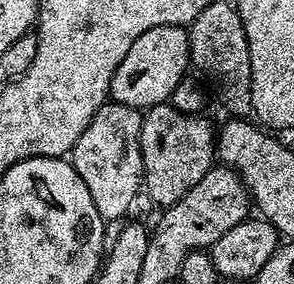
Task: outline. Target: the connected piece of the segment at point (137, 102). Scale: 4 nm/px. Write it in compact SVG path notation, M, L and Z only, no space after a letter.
M157 26L148 28L144 36L128 48L128 56L120 60L110 81L110 98L113 101L145 111L171 101L171 94L184 79L186 66L191 65L190 35L185 26Z

